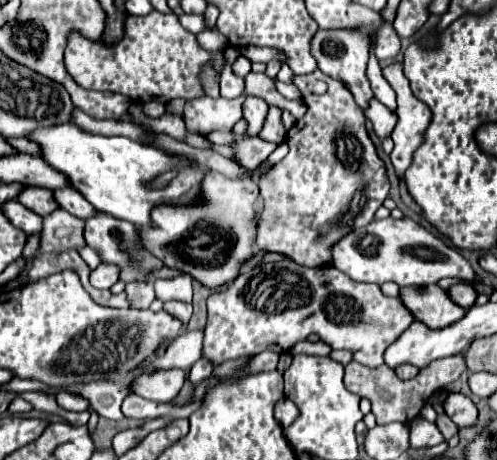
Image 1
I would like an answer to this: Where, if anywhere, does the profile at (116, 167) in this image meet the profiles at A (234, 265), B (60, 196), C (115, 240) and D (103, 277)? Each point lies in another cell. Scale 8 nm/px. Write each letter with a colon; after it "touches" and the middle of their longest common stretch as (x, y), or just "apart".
A: touches (175, 202)
B: touches (84, 198)
C: touches (117, 218)
D: apart

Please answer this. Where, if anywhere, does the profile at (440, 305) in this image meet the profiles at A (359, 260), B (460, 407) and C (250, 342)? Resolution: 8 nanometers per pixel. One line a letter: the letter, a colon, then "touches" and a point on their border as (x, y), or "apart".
A: touches (418, 287)
B: apart
C: touches (406, 308)

